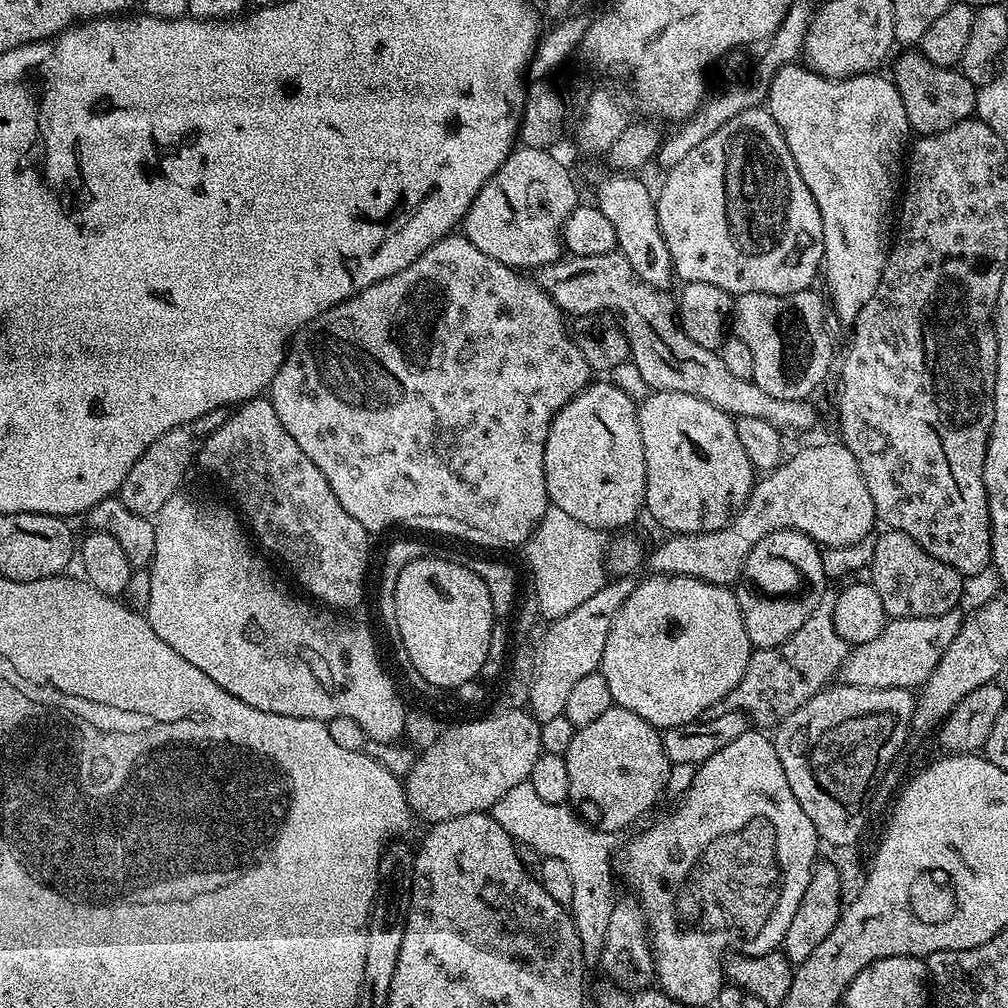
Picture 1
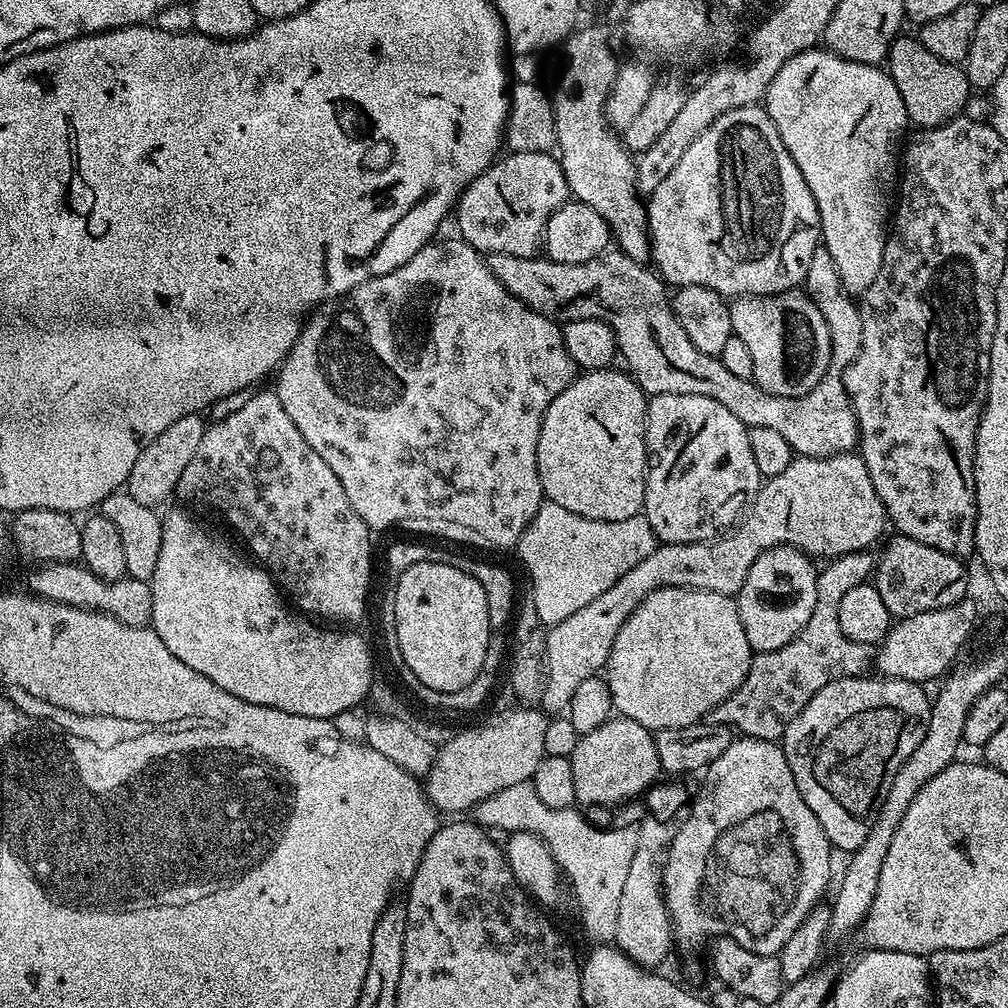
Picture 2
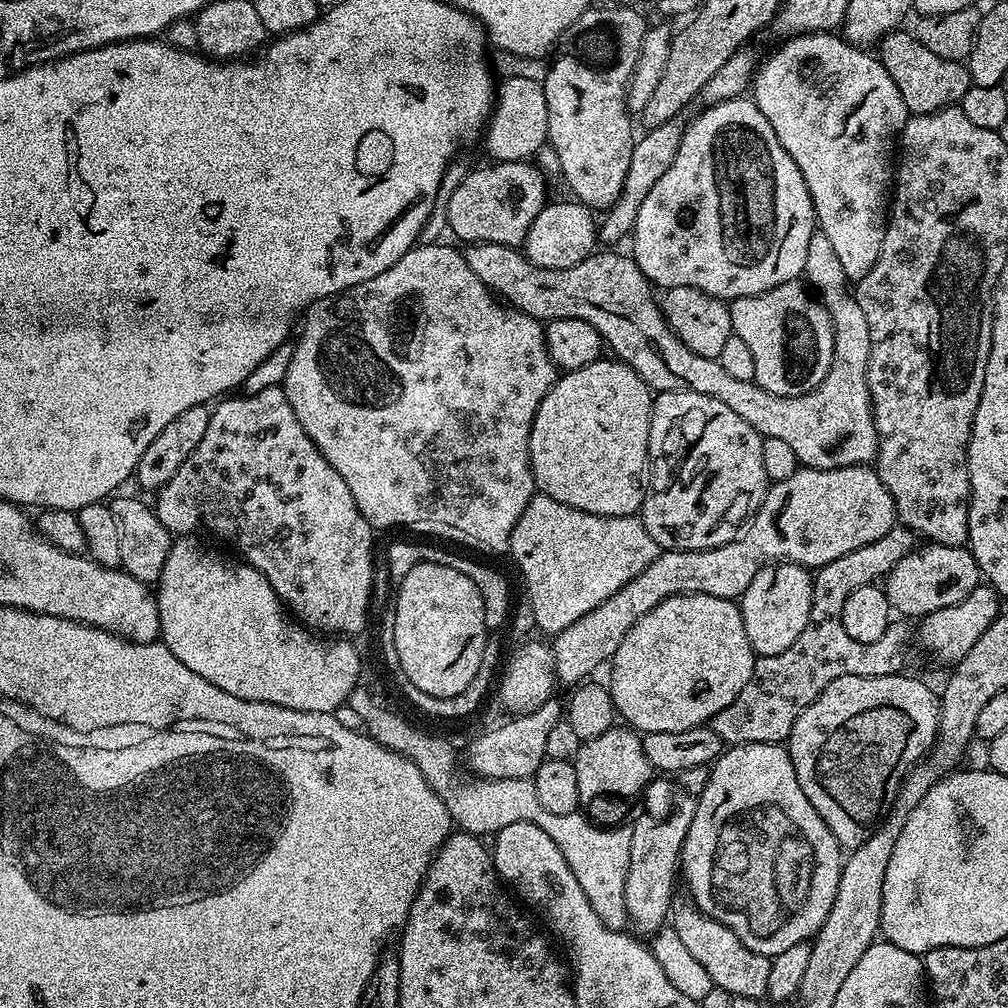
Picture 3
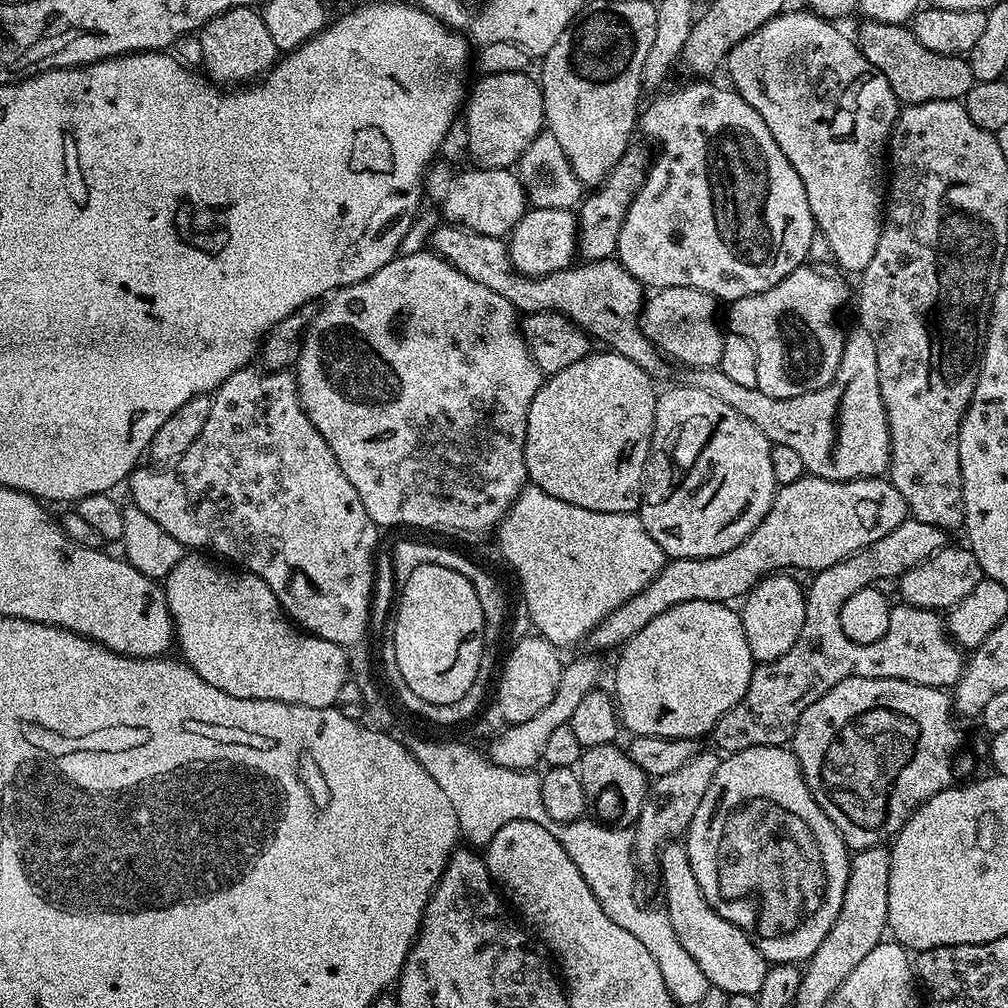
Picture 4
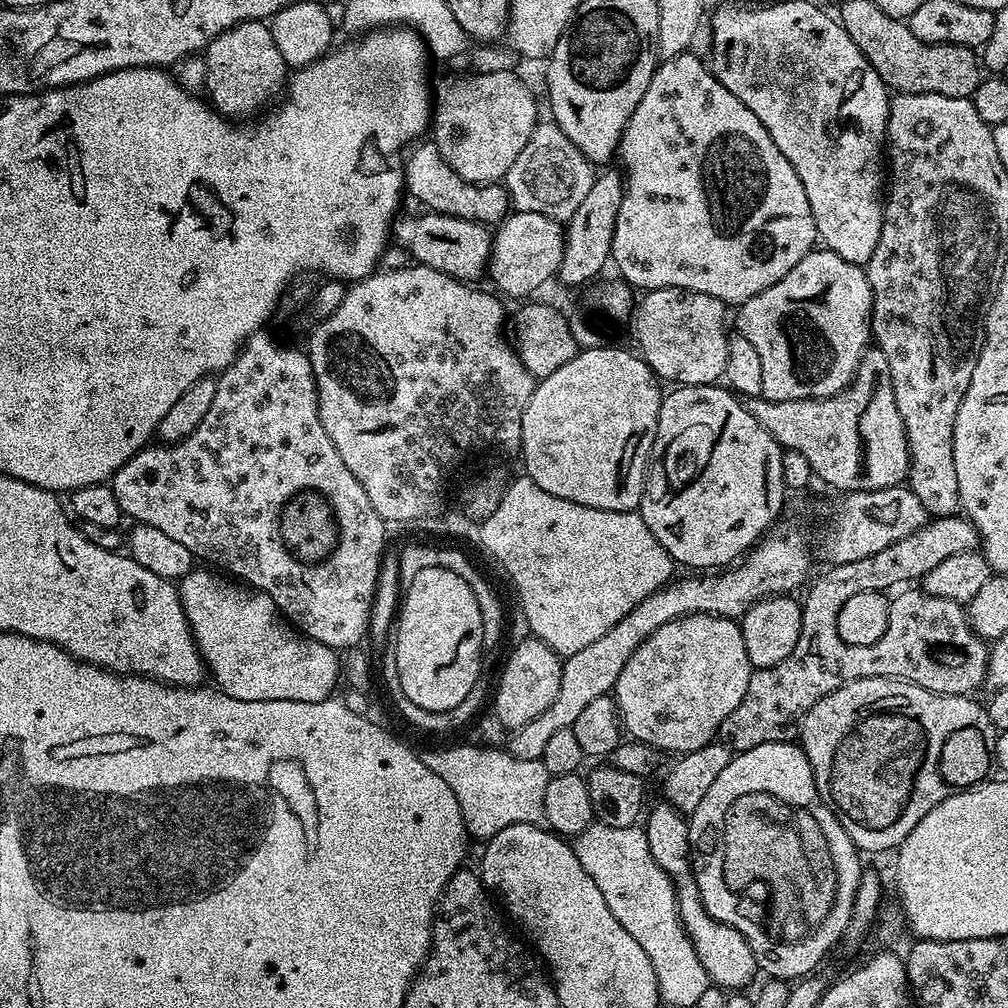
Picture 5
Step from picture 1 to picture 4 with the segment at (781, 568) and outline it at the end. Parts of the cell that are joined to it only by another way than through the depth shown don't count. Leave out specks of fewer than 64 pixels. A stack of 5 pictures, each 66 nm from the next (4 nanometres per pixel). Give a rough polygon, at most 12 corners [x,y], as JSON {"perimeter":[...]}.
{"perimeter":[[768,574],[743,597],[753,661],[777,660],[806,618],[805,589]]}

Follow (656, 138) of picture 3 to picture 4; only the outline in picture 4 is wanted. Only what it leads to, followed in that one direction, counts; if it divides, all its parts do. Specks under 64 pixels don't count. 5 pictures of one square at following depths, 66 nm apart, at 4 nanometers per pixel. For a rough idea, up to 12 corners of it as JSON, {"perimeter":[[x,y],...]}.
{"perimeter":[[631,145],[581,201],[577,249],[611,259],[651,155]]}

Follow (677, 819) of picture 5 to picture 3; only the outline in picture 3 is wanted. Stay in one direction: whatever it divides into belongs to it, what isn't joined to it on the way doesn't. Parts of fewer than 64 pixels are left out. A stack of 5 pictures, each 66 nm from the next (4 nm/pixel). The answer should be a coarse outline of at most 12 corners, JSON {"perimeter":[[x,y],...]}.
{"perimeter":[[672,897],[670,926],[732,997],[767,997],[771,959]]}

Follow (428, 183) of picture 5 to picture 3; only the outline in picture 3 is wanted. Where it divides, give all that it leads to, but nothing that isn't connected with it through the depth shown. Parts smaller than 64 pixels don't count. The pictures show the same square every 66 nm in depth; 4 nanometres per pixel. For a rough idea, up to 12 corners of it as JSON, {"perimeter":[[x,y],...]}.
{"perimeter":[[528,160],[476,168],[448,196],[463,242],[520,248],[549,203]]}

